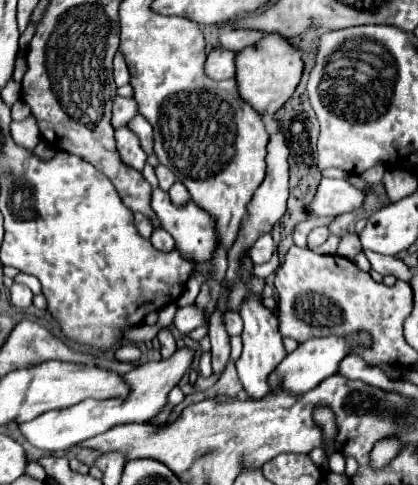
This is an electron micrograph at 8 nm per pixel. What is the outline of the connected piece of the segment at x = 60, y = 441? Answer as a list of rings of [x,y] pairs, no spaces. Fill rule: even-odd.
[[[182,348],[176,350],[170,358],[160,360],[160,362],[144,362],[134,366],[128,374],[124,374],[124,382],[128,386],[128,396],[126,398],[108,398],[108,400],[84,400],[76,406],[70,406],[66,410],[50,410],[48,414],[42,414],[40,418],[26,422],[20,426],[22,434],[30,444],[34,444],[40,450],[46,452],[58,452],[58,450],[68,450],[88,438],[94,438],[102,434],[104,430],[110,430],[118,424],[132,424],[132,422],[148,422],[156,414],[160,414],[166,406],[168,392],[178,384],[182,374],[190,368],[192,364],[192,350]]]

